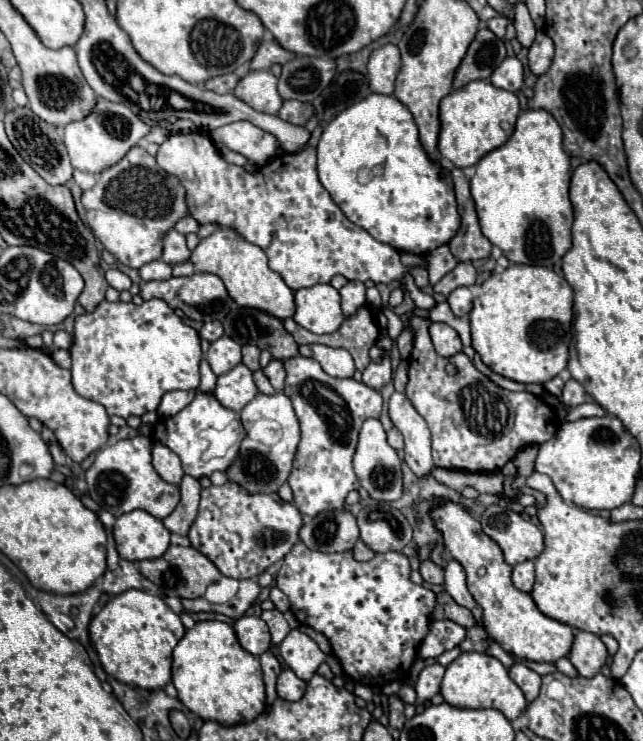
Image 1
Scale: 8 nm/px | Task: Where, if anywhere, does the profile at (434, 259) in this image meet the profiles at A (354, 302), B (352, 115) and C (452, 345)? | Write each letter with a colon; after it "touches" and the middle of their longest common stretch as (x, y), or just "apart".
A: apart
B: touches (435, 248)
C: apart

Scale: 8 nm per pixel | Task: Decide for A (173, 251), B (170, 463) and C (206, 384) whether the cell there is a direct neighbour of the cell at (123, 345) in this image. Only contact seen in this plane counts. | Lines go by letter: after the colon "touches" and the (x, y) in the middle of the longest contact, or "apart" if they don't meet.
A: apart
B: apart
C: touches (199, 372)

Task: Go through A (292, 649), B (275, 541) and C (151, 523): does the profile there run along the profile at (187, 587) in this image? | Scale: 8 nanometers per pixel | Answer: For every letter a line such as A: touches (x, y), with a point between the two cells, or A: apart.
A: apart
B: touches (207, 558)
C: touches (155, 558)

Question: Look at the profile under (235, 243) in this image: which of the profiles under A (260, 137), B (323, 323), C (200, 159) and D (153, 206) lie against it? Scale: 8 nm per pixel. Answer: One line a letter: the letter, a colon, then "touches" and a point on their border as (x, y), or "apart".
A: apart
B: touches (294, 304)
C: touches (261, 250)
D: apart

